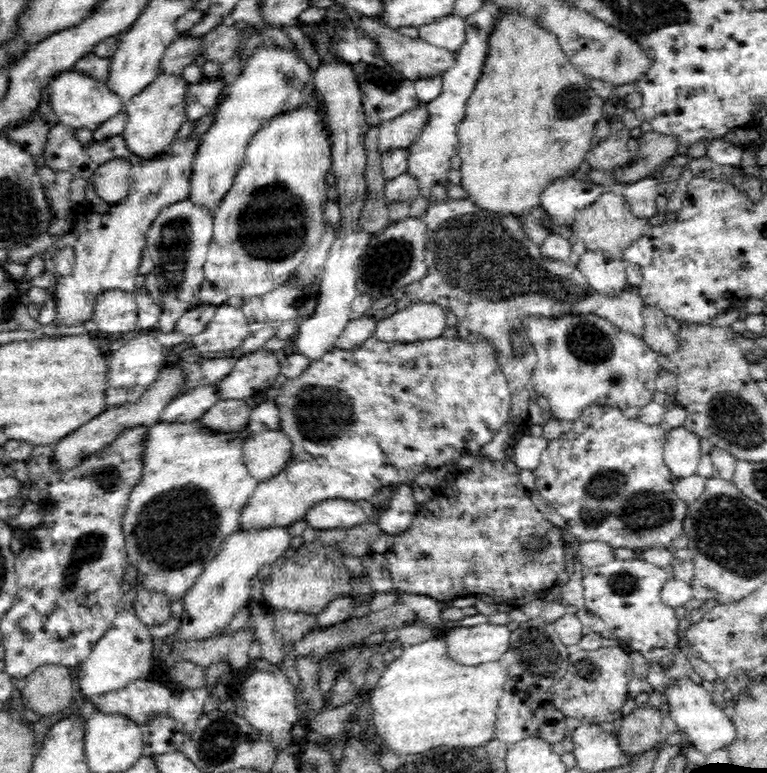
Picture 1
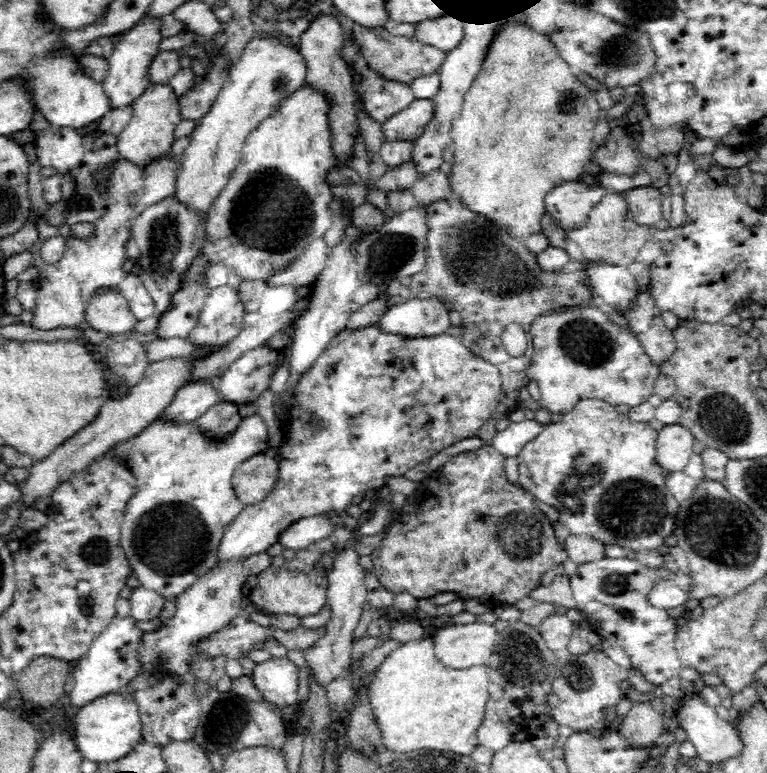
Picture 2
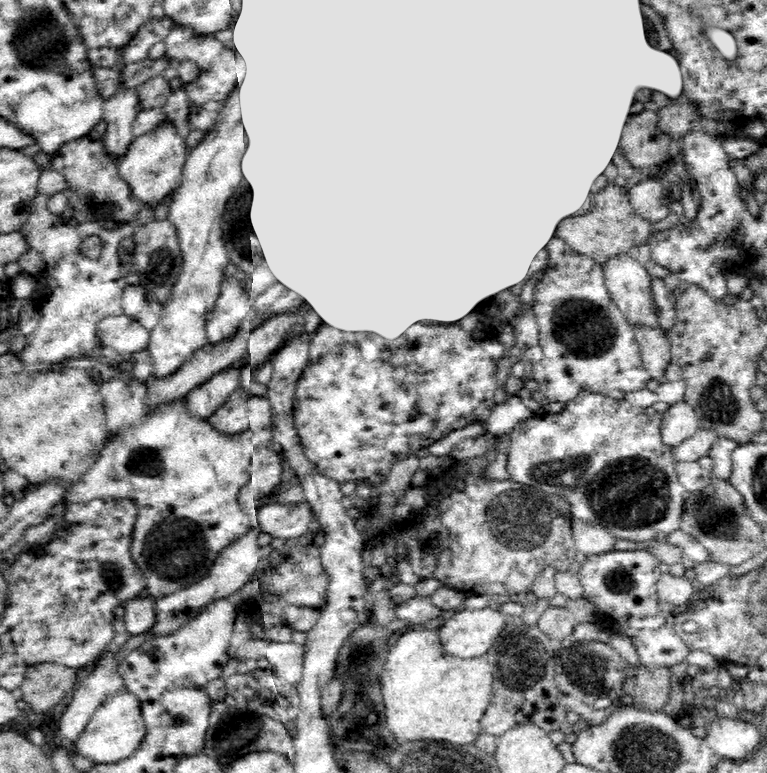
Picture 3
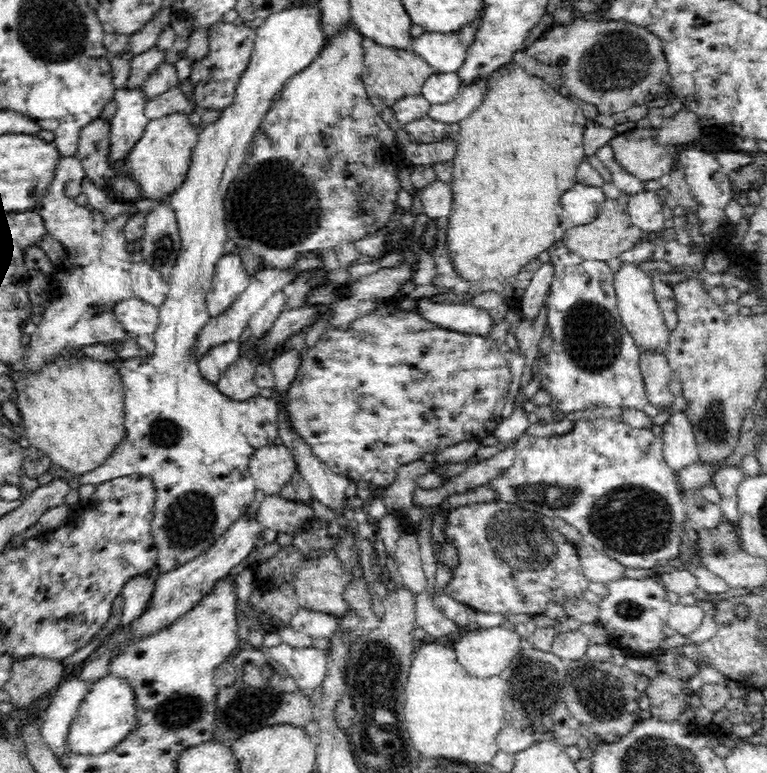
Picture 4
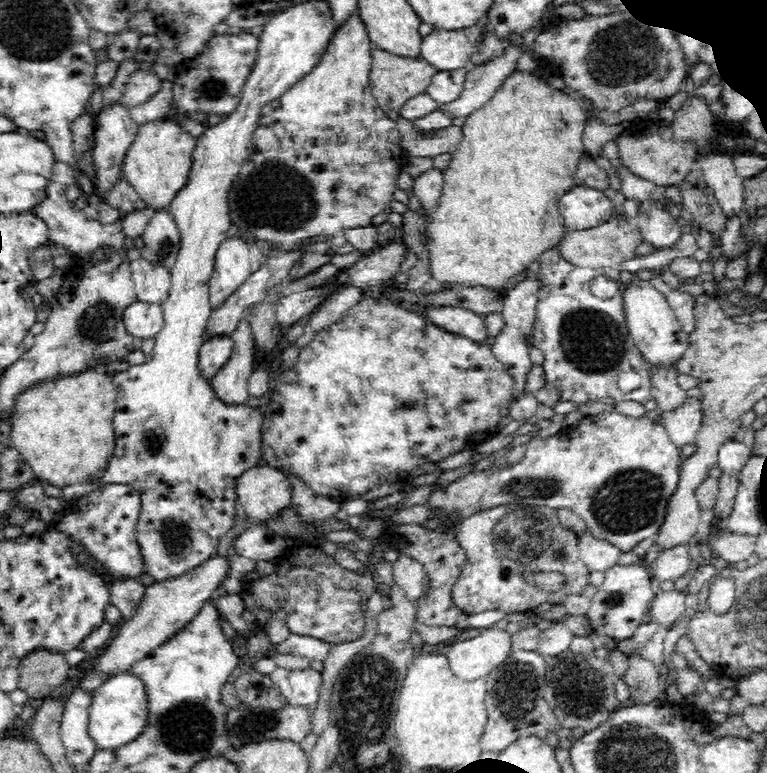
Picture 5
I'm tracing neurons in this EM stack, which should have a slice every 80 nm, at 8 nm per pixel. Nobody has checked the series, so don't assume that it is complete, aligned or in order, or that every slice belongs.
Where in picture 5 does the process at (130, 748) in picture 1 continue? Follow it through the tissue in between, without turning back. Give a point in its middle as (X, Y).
(119, 712)

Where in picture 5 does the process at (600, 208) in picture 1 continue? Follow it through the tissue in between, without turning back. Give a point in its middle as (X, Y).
(605, 247)

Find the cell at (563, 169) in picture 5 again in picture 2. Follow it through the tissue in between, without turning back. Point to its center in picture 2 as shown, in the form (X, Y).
(527, 124)

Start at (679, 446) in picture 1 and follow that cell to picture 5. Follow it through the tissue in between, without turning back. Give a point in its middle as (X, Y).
(684, 423)

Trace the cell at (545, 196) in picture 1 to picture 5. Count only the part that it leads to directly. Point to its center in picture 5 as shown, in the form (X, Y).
(582, 207)

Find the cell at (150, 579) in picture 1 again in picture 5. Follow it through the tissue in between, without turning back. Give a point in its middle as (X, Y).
(171, 437)

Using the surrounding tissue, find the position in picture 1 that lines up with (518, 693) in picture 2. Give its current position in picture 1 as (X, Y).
(535, 687)

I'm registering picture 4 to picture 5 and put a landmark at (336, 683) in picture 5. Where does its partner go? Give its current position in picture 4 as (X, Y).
(344, 664)

